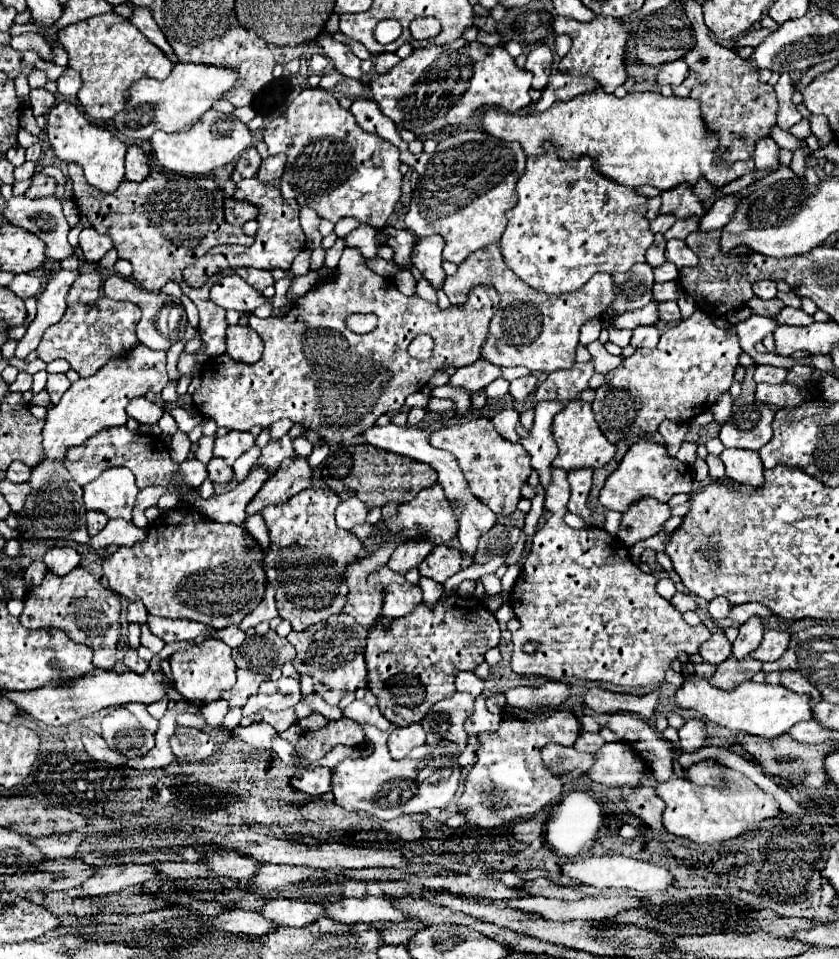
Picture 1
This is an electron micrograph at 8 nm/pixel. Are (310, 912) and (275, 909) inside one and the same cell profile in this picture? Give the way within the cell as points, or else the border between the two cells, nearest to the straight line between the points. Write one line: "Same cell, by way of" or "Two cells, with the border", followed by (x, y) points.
Same cell, by way of (293, 916)

